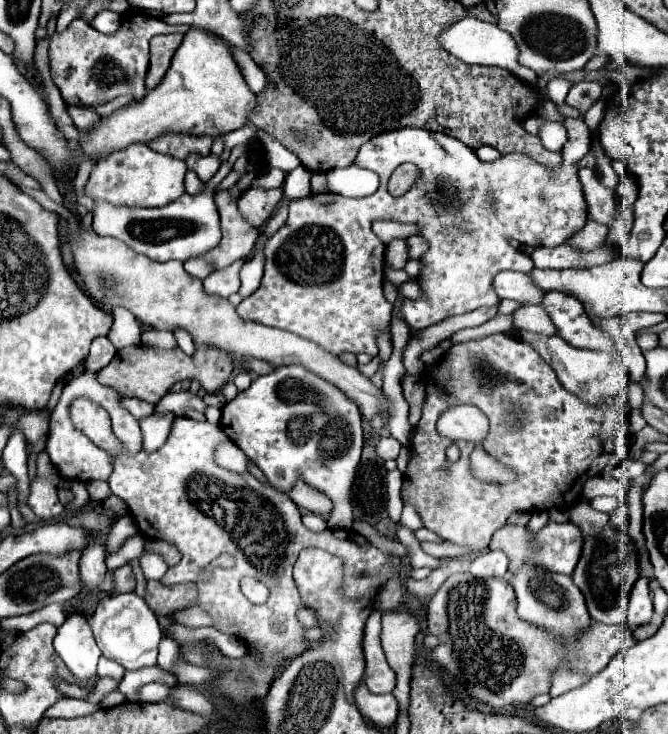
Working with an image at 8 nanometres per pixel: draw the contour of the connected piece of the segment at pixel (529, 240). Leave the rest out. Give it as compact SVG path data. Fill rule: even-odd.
M565 118L567 142L561 150L563 162L557 168L547 168L533 162L529 156L513 152L499 156L493 162L481 162L477 154L467 148L461 140L447 136L443 132L431 132L423 128L397 128L383 132L365 142L355 158L355 166L367 168L381 178L381 186L375 194L365 198L343 198L337 194L313 194L289 204L287 222L267 240L265 244L265 274L257 292L237 306L237 314L243 320L259 322L265 326L281 328L307 338L331 354L341 352L369 354L377 356L377 336L389 328L391 304L383 296L385 282L385 246L373 234L371 224L375 220L395 220L419 226L419 236L429 244L425 256L419 258L423 264L419 286L423 296L417 300L405 298L401 304L403 318L411 330L423 330L449 316L465 314L481 306L495 306L499 302L495 290L491 288L493 276L502 270L529 273L534 264L529 255L523 254L509 244L508 238L518 240L527 246L559 246L573 232L581 230L587 222L587 204L579 184L578 162L591 150L591 132L583 118ZM405 162L419 168L417 182L399 198L387 192L387 182L393 170ZM489 234L505 234L505 238L489 238Z

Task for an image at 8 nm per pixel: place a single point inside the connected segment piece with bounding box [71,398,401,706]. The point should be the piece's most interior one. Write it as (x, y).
(178, 494)

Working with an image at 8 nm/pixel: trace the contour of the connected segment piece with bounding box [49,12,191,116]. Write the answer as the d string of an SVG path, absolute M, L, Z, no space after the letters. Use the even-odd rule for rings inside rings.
M137 12L127 14L121 20L121 28L115 34L101 34L85 20L77 18L61 34L51 36L51 76L59 86L65 102L73 106L93 108L99 116L109 116L121 106L145 96L145 74L149 68L149 40L155 34L187 32L191 26L171 26L159 18Z

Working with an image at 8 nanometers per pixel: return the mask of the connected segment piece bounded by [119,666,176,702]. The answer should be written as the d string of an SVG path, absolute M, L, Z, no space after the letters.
M143 668L143 670L135 670L135 672L127 672L125 678L121 680L119 684L119 692L127 696L129 702L135 702L137 700L137 690L149 682L161 682L174 686L176 684L175 676L161 668Z

